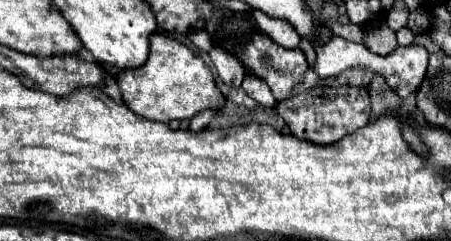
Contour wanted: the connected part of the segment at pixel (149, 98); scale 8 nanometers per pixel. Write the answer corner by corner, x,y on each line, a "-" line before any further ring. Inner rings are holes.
165,34
151,36
149,60
139,68
119,72
117,84
123,92
125,104
135,110
135,114
165,124
171,120
191,120
203,110
223,110
227,102
225,92
219,90
213,70
203,62
203,58

